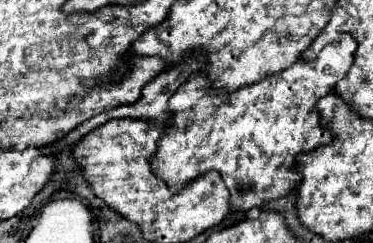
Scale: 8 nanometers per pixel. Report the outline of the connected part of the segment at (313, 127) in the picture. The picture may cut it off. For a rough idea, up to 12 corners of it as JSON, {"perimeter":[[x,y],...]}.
{"perimeter":[[355,38],[233,94],[193,74],[149,160],[177,194],[219,172],[231,212],[287,196],[331,142],[315,104]]}

